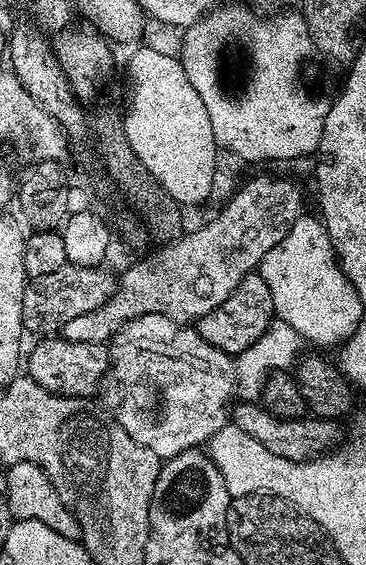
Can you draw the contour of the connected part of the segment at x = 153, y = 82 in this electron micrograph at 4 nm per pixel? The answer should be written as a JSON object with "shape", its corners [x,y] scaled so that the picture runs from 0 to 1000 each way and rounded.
{"shape":[[[380,80],[355,103],[344,124],[355,129],[355,182],[333,202],[339,234],[350,234],[350,255],[372,267],[372,276],[426,312],[426,319],[500,366],[541,365],[585,336],[585,306],[596,301],[601,260],[590,241],[579,241],[579,218],[568,212],[568,196],[557,193],[557,177],[525,156],[503,113],[473,94],[451,96],[421,81]]]}

